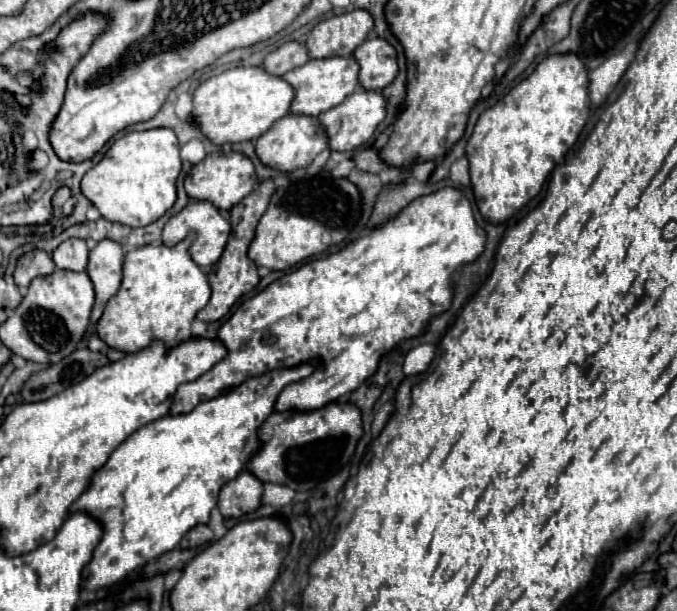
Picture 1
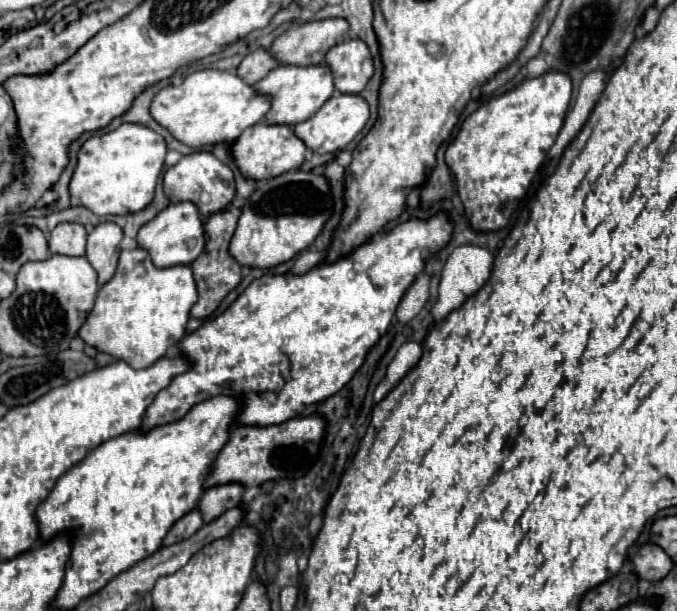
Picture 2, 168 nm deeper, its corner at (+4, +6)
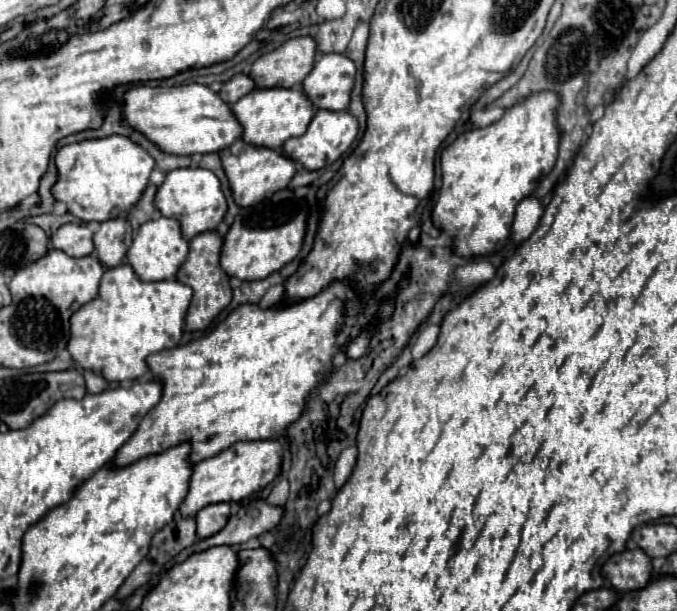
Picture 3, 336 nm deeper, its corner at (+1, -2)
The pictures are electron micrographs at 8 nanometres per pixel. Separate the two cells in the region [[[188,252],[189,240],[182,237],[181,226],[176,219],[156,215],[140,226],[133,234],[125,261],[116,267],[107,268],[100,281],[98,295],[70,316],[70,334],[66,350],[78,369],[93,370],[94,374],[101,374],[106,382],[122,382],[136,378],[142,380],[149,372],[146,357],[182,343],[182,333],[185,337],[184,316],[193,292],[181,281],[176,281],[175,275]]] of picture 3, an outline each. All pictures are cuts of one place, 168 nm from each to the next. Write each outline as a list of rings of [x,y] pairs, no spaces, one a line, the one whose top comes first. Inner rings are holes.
[[[156,215],[146,221],[133,234],[132,244],[125,255],[125,261],[142,281],[154,282],[174,279],[189,252],[189,240],[182,237],[181,226],[176,219]]]
[[[127,261],[107,268],[98,295],[70,316],[66,350],[78,369],[93,370],[106,382],[142,380],[149,372],[146,357],[182,343],[182,333],[185,337],[184,316],[192,294],[192,289],[176,278],[142,281]]]

